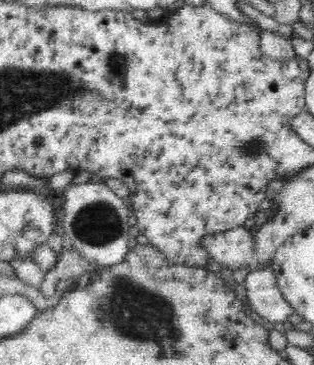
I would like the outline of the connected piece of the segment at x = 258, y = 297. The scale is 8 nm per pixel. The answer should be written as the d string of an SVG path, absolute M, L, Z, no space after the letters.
M252 266L243 286L247 289L247 300L251 308L270 323L284 323L294 314L293 307L280 292L271 266Z

